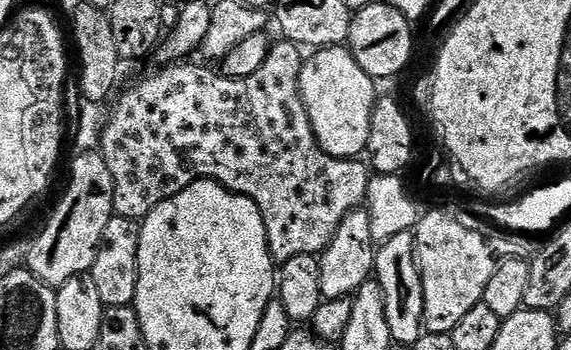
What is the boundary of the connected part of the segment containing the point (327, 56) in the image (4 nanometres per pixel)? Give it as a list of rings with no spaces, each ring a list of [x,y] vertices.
[[[346,46],[324,47],[306,60],[301,69],[299,84],[313,133],[319,139],[321,149],[338,159],[354,159],[367,149],[369,129],[373,121],[373,109],[377,98],[376,80],[357,65]]]

